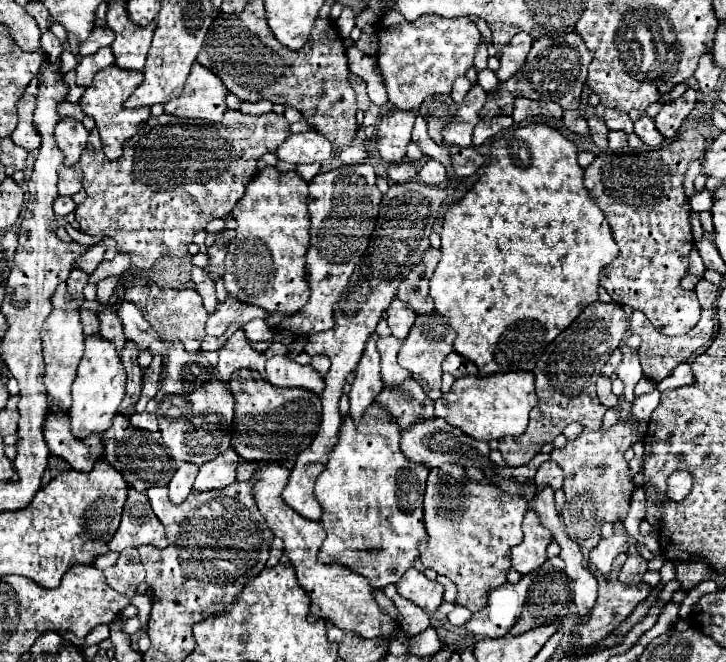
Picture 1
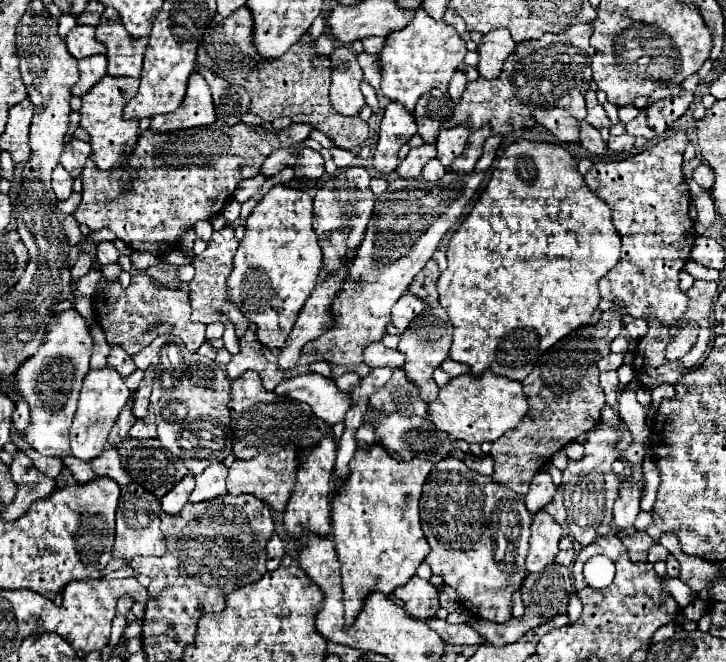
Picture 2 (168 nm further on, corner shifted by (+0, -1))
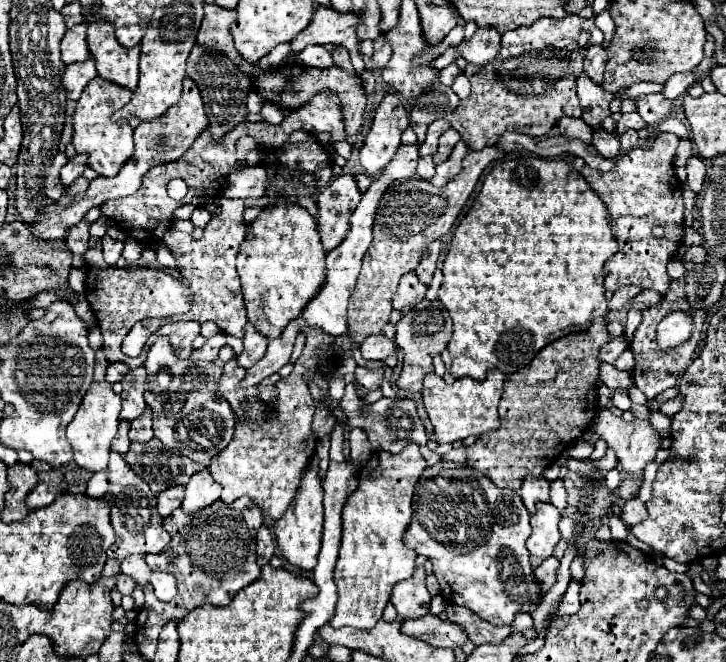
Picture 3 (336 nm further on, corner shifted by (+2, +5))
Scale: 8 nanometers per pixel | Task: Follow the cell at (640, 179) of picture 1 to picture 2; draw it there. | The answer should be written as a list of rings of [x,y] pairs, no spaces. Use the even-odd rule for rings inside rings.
[[[678,132],[672,138],[658,142],[656,146],[644,150],[642,154],[624,158],[624,160],[602,160],[594,162],[590,172],[584,176],[588,188],[602,198],[612,210],[612,224],[622,238],[622,254],[620,262],[600,280],[600,296],[604,300],[622,300],[626,312],[634,318],[656,318],[670,330],[676,330],[686,314],[688,296],[680,290],[680,272],[684,270],[690,248],[694,244],[692,220],[688,216],[688,184],[682,174],[682,154],[688,144],[686,132]]]

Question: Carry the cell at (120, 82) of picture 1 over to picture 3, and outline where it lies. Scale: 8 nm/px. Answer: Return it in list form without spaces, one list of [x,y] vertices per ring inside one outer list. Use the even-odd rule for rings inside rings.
[[[94,78],[82,92],[82,98],[78,100],[76,112],[72,116],[72,124],[74,124],[74,136],[72,136],[72,144],[76,148],[78,154],[86,154],[88,160],[86,164],[96,170],[100,176],[116,176],[118,170],[122,168],[124,162],[128,162],[128,158],[134,154],[134,142],[132,142],[132,128],[128,124],[116,124],[112,122],[112,114],[116,110],[120,110],[122,106],[126,106],[132,98],[132,92],[116,86],[108,80],[102,78]]]

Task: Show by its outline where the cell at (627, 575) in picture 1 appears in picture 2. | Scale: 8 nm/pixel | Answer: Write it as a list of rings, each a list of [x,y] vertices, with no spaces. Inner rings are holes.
[[[638,532],[634,538],[624,538],[624,546],[628,548],[628,556],[630,560],[638,562],[646,562],[648,550],[654,546],[656,542],[646,534],[646,532]]]

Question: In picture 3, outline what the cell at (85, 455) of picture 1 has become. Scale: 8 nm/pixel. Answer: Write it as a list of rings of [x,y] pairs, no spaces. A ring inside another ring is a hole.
[[[112,452],[108,468],[92,474],[86,494],[92,498],[112,498],[112,526],[116,532],[116,542],[106,550],[108,558],[124,560],[132,554],[156,554],[170,542],[170,534],[162,528],[162,518],[156,510],[156,496],[148,484],[132,472],[120,454]]]

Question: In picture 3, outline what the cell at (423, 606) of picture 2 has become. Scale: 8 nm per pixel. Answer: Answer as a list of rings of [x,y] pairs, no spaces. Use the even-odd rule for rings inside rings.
[[[418,566],[408,580],[398,582],[392,588],[390,602],[394,604],[400,618],[404,618],[404,620],[406,618],[420,618],[420,616],[428,614],[430,594],[426,590],[424,566]]]

